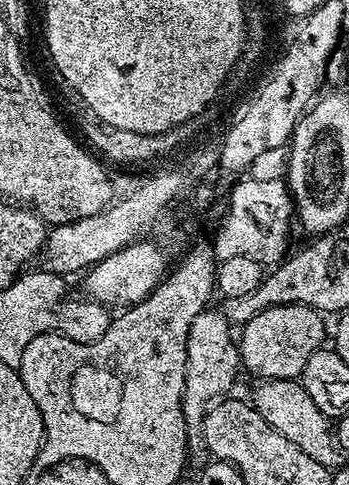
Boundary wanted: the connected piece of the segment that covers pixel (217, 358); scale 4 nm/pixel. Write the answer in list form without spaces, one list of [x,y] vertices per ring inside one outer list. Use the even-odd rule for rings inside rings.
[[[205,311],[198,314],[190,327],[186,343],[186,383],[182,399],[182,411],[188,424],[189,454],[205,452],[202,430],[206,415],[217,401],[223,401],[231,394],[228,392],[236,381],[236,372],[241,372],[241,369],[240,350],[233,326],[219,311]]]

